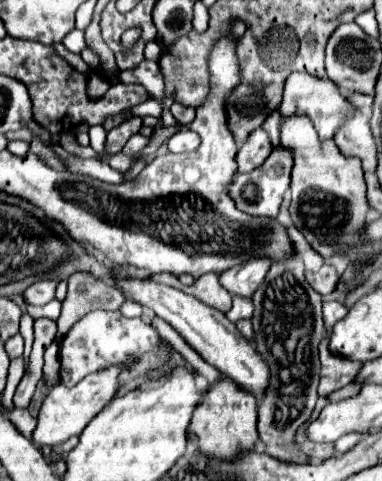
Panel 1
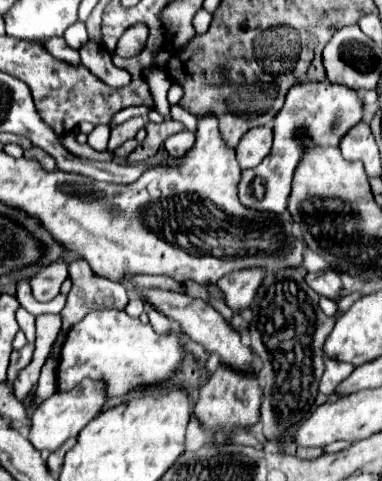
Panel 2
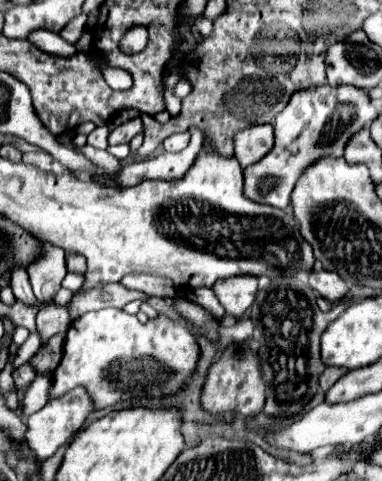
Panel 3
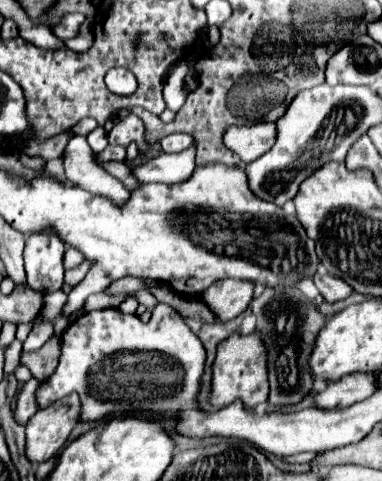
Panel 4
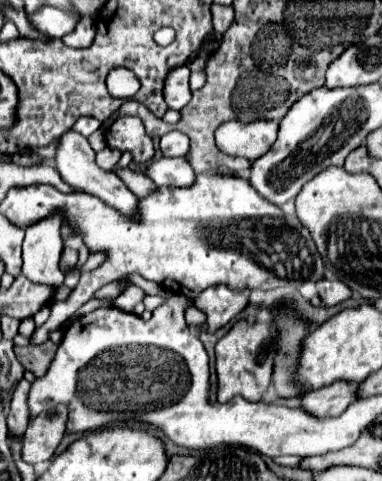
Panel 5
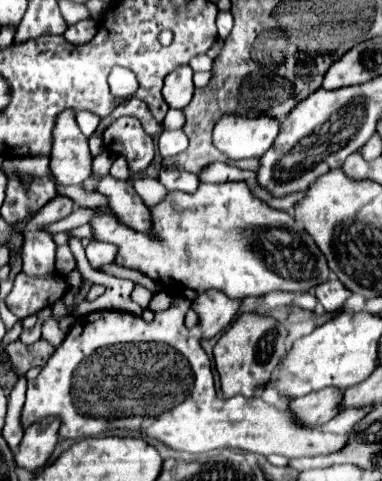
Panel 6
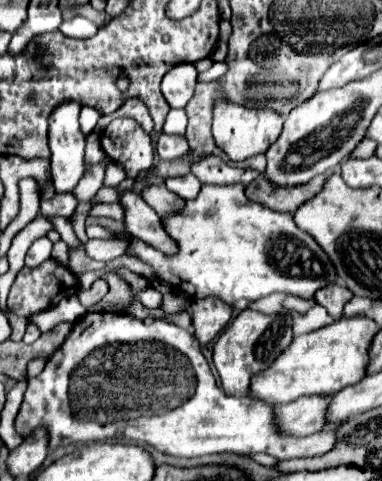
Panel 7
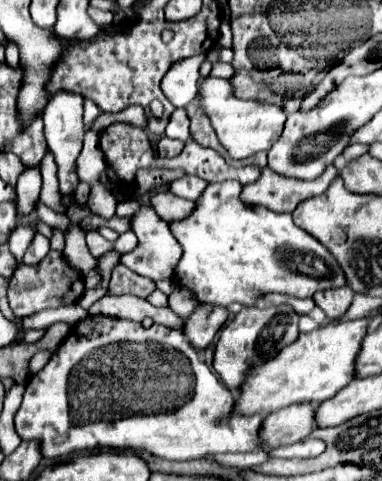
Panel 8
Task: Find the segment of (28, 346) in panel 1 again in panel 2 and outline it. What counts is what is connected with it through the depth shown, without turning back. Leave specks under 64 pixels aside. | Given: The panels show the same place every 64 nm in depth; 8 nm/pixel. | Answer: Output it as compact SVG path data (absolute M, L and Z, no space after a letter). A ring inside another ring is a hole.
M20 307L16 311L16 319L20 330L25 334L28 342L34 342L36 338L35 317L27 310Z

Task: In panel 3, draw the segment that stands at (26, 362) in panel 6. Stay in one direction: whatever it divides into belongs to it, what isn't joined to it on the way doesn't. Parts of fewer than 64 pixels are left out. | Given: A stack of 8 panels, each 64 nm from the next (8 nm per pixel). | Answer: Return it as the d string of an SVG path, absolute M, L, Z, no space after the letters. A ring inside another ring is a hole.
M56 334L52 336L42 348L40 352L28 362L36 374L46 374L46 372L54 372L60 364L60 358L62 358L62 342L64 342L64 336L62 334Z

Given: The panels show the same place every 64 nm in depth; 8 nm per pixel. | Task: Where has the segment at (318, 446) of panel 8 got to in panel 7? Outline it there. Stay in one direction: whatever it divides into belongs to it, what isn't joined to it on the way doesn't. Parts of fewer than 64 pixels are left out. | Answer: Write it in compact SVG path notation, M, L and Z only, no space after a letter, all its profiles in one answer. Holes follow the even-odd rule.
M86 312L76 324L72 332L64 340L64 344L48 358L44 370L28 380L28 390L24 394L24 402L16 416L16 432L26 438L36 428L44 428L48 434L50 448L68 446L74 442L90 442L90 440L106 440L106 438L132 438L132 442L148 444L162 454L178 456L178 458L194 458L206 454L252 454L266 452L276 460L288 458L308 458L322 456L332 450L332 436L336 426L326 426L314 436L282 436L274 428L274 408L268 404L260 404L258 400L236 398L226 394L214 380L212 370L202 356L202 350L196 338L178 326L172 326L164 320L154 320L150 326L144 322L126 316L126 314L110 314L110 312Z

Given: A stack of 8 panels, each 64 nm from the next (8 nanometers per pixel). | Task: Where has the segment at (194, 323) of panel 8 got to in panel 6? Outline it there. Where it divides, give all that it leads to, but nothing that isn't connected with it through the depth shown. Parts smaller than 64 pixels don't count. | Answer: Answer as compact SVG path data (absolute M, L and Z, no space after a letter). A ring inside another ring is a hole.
M206 292L192 302L192 310L200 318L202 338L214 338L220 334L236 316L240 308L238 300L228 300L222 292Z

